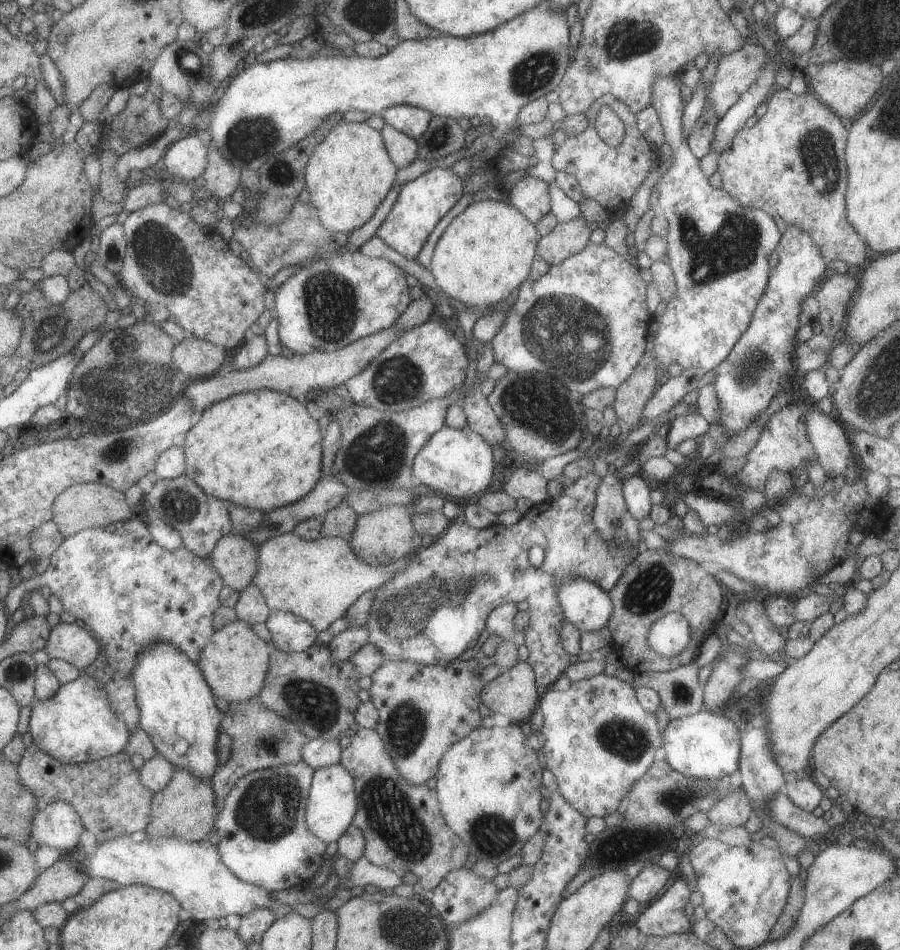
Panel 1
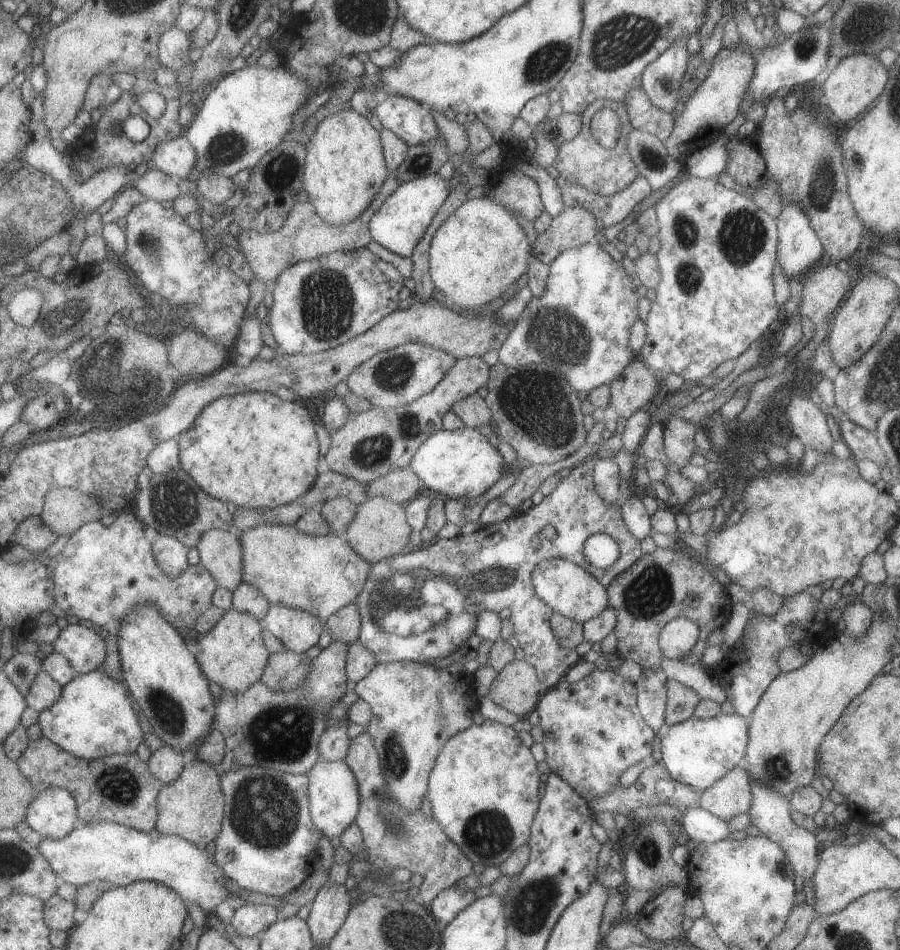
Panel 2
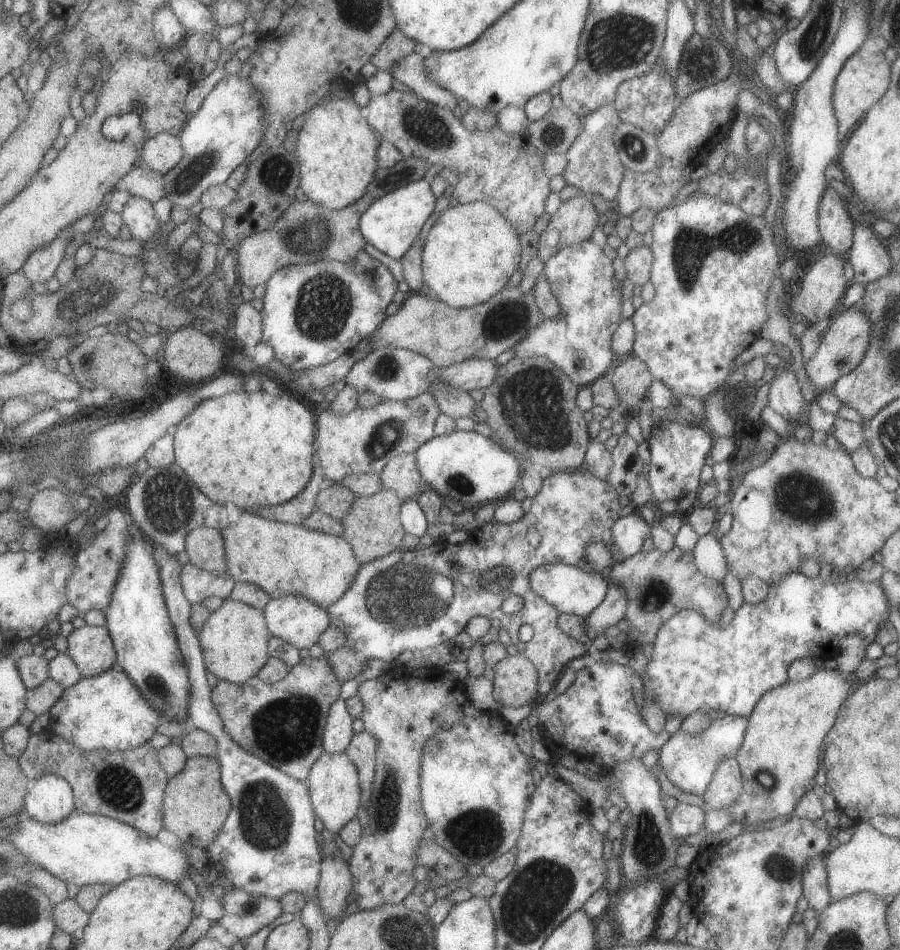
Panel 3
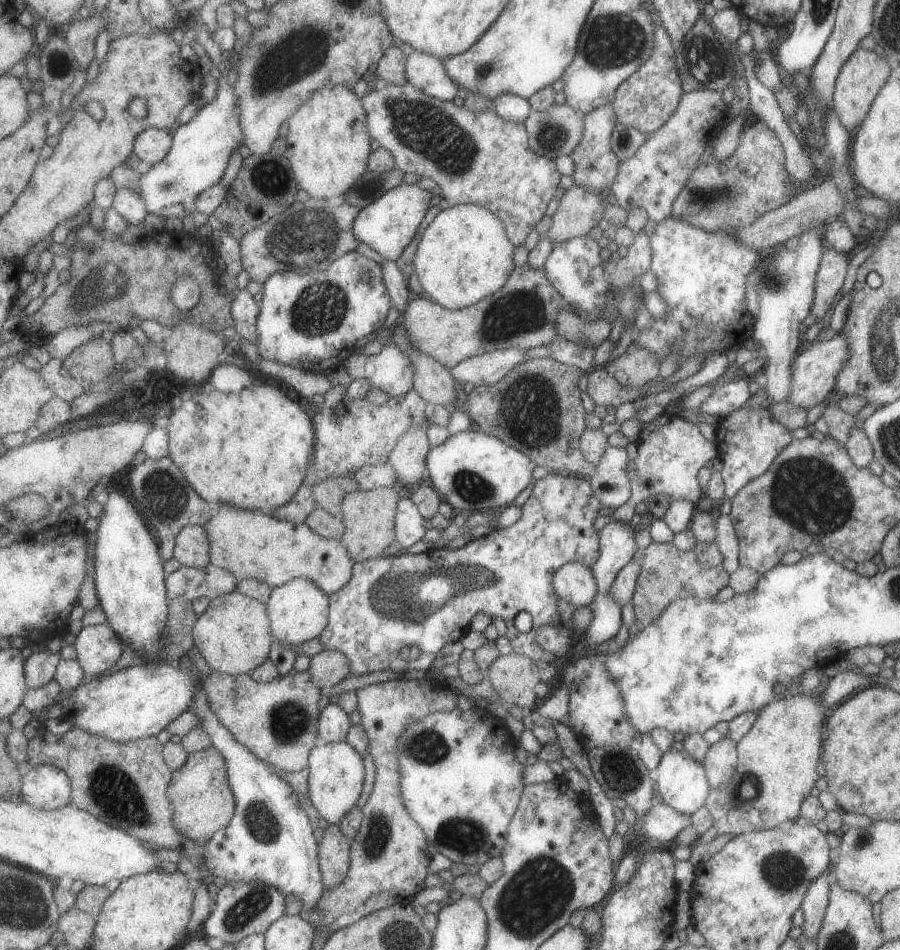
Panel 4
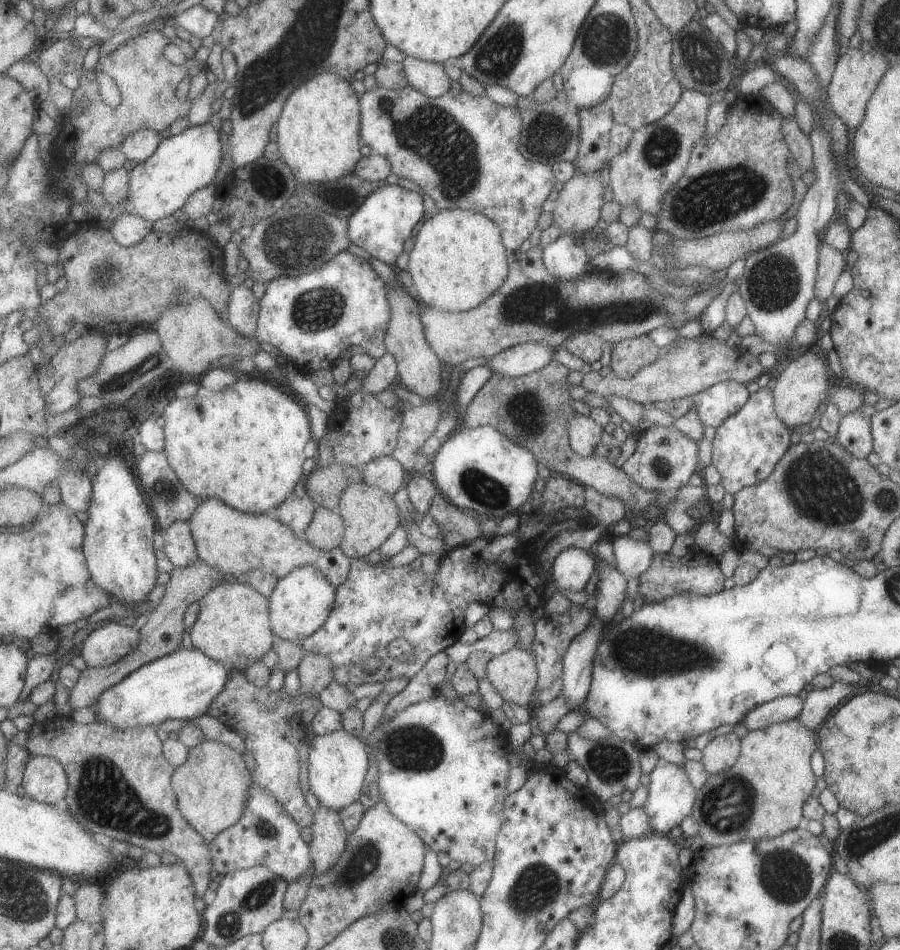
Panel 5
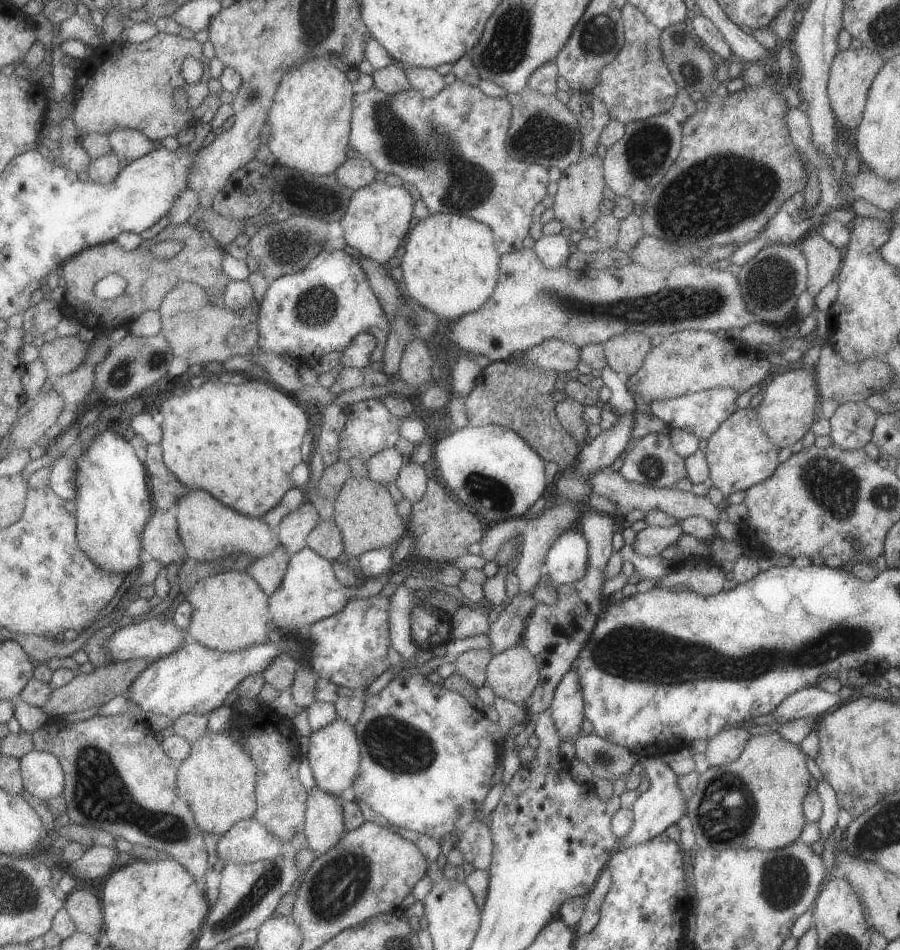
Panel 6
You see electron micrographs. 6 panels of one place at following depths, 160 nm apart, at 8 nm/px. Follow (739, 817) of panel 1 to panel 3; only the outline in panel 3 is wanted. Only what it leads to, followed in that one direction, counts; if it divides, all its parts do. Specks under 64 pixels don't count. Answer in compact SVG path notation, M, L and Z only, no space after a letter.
M727 757L717 766L707 788L701 795L705 806L712 809L727 809L738 800L742 776L734 757Z

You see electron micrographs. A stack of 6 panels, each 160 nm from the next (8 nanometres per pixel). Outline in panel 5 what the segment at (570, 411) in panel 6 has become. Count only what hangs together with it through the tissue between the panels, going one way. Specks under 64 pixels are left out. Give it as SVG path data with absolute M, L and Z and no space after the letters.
M574 412L574 416L568 421L568 441L572 451L580 457L591 458L602 434L602 427L591 420L591 417Z

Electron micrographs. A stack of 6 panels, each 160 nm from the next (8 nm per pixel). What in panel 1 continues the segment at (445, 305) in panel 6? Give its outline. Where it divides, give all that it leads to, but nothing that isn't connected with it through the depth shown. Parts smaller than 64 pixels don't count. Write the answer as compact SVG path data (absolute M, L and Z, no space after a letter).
M481 200L469 204L461 214L457 214L447 225L435 244L429 271L437 289L451 302L465 307L485 309L505 300L515 288L529 277L535 250L539 241L534 224L525 219L513 204L497 200Z

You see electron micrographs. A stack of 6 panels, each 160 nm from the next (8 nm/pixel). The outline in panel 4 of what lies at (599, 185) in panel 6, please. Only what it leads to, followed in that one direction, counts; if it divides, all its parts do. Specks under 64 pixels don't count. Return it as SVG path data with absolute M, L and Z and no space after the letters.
M573 184L562 194L551 216L551 224L543 236L555 246L570 238L586 235L603 216L603 198L601 193L592 193Z

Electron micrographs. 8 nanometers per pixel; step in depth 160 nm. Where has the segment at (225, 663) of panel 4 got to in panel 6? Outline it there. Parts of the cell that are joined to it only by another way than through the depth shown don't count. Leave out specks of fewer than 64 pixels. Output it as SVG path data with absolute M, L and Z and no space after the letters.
M245 570L222 571L199 579L185 595L192 608L189 626L185 629L190 641L222 653L240 651L268 641L270 629L268 596Z

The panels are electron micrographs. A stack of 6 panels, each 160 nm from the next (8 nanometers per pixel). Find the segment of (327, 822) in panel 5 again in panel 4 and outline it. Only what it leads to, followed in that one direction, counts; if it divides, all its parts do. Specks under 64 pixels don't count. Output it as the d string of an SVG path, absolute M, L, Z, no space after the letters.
M337 825L328 826L323 831L323 838L318 843L318 867L324 888L332 889L346 877L350 861L350 841L341 834Z

